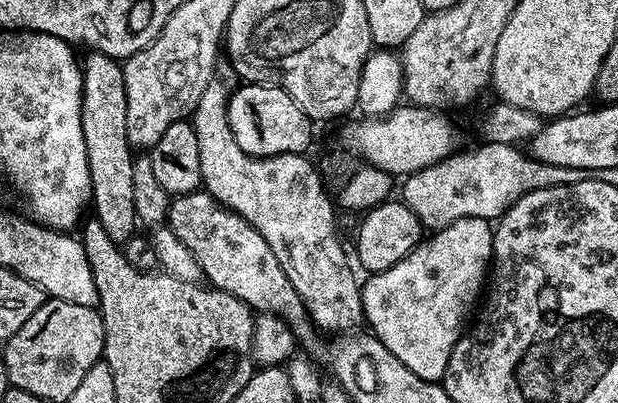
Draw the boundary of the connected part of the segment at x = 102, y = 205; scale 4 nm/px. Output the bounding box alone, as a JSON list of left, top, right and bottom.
[83,51,139,242]

